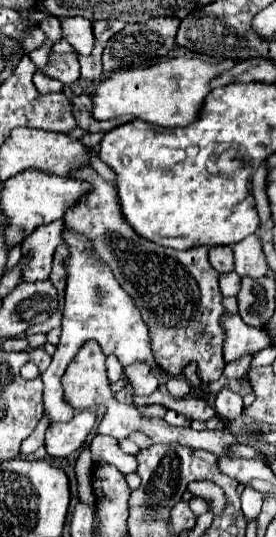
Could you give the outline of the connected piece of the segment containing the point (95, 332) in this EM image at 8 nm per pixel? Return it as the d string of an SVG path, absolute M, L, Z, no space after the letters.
M64 227L62 239L68 245L68 259L66 259L66 297L64 297L64 313L62 313L62 335L60 343L56 347L56 353L52 355L50 367L42 373L44 381L44 409L50 415L50 421L70 421L74 417L72 409L64 405L62 389L60 389L60 377L68 363L74 359L74 355L80 351L80 347L86 341L96 341L102 349L102 353L114 355L124 367L132 365L136 361L144 361L150 365L152 371L160 371L152 357L150 349L150 337L148 327L144 325L140 311L136 309L132 297L120 287L120 283L114 279L110 267L100 261L92 251L92 241L70 227Z

